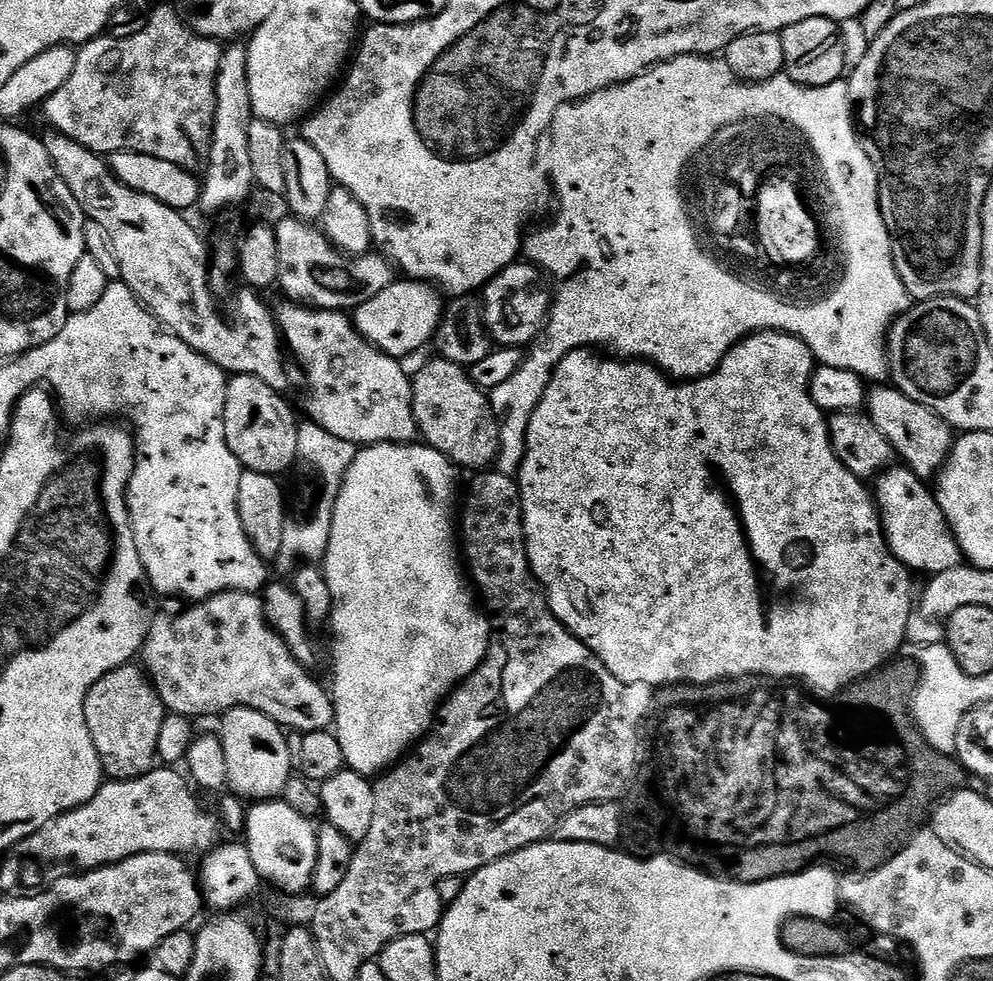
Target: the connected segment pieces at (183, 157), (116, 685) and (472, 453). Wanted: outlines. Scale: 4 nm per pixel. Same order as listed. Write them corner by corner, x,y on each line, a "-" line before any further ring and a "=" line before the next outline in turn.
160,4
148,13
148,24
138,34
130,38
114,38
111,34
101,34
94,40
89,40
76,53
74,62
74,74
66,78
66,83
54,93
42,105
44,120
49,124
53,133
70,138
82,146
97,154
109,152
137,152
148,154
150,158
160,158
162,162
172,162
174,166
185,168
190,173
203,169
208,162
210,146
212,145
212,127
214,126
214,114
216,113
216,79
218,78
218,66
224,53
221,41
211,40
209,36
200,36
194,29
189,28
184,22
183,16
175,7
168,4
=
124,665
104,675
87,692
83,713
105,777
130,781
152,771
158,758
159,731
168,711
143,669
=
443,358
435,359
430,361
412,380
412,413
416,419
417,433
427,447
441,452
457,469
491,469
496,463
496,457
500,454
500,422
492,409
489,393
477,387
471,375
459,364

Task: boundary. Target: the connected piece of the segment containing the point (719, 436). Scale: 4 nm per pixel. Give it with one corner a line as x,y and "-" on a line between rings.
753,332
751,336
745,336
738,341
726,354
726,358
722,358
718,367
701,380
673,382
651,362
633,359
625,362
619,358
597,354
592,350
571,352
569,356
562,358
562,362
558,362
558,366
553,370
546,390
528,423
524,457
518,473
528,565
531,566
532,573
536,575
540,587
543,588
550,610
556,615
558,622
562,622
562,626
566,626
568,632
574,633
599,658
602,666
606,666
606,670
610,670
610,674
614,674
614,678
618,678
623,684
648,684
653,690
663,690
677,684
697,686
719,684
729,678
791,678
793,681
805,680
810,687
817,688
817,690
812,689
817,693
835,694
855,684
857,680
880,671
897,655
895,652
900,647
905,647
907,620
914,613
914,592
912,596
914,576
905,564
898,562
898,558
894,558
894,554
888,548
888,540
884,536
884,528
880,525
880,514
876,510
873,493
869,489
867,492
864,489
867,488
865,481
854,478
854,474
846,470
838,454
834,454
832,439
828,433
829,417
821,408
814,406
814,398
810,398
810,382
817,367
812,351
808,349
806,342
802,342
797,336
791,336
785,332

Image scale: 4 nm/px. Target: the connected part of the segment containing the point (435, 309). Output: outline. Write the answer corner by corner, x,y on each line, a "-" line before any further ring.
397,279
386,286
382,294
374,294
370,302
362,302
362,306
354,310
355,326
378,351
403,361
404,356
412,356
419,348
433,343
446,307
439,295
441,293
433,285
423,280

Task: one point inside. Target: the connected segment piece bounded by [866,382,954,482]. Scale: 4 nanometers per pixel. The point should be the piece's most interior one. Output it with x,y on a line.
917,435

